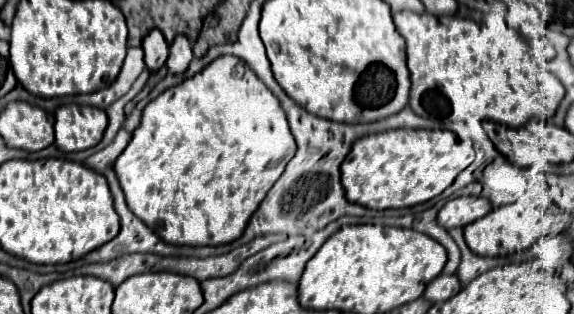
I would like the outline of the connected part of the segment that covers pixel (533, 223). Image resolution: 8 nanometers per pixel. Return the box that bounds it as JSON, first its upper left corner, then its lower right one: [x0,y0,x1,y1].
[464,203,544,255]

